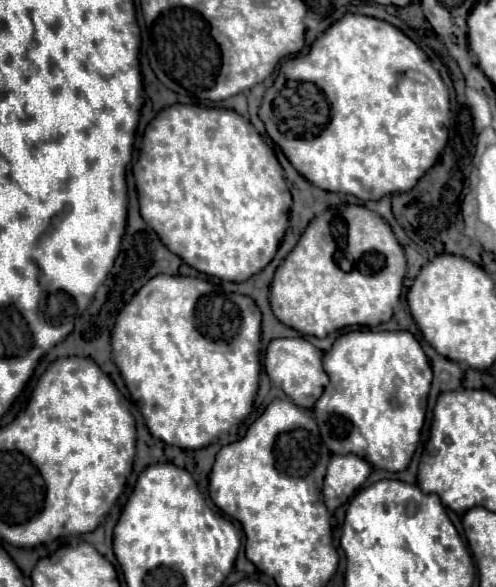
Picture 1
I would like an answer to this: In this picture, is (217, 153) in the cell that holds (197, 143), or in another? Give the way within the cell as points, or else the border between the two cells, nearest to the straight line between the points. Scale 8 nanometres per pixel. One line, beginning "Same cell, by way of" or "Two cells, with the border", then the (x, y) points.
Same cell, by way of (204, 155)

